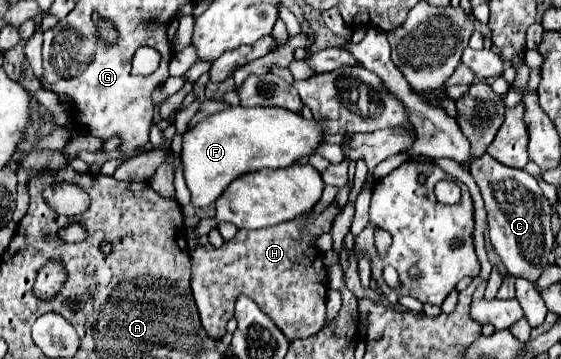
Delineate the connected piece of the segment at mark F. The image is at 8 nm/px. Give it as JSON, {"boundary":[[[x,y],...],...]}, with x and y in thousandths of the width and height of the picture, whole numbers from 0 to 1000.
{"boundary":[[[410,295],[364,329],[357,345],[332,362],[324,390],[321,446],[328,457],[332,513],[342,535],[342,557],[328,596],[346,602],[353,579],[381,568],[414,513],[414,501],[442,479],[520,462],[535,440],[560,429],[578,401],[578,384],[581,362],[574,351],[574,334],[549,334],[535,312],[496,295]]]}

